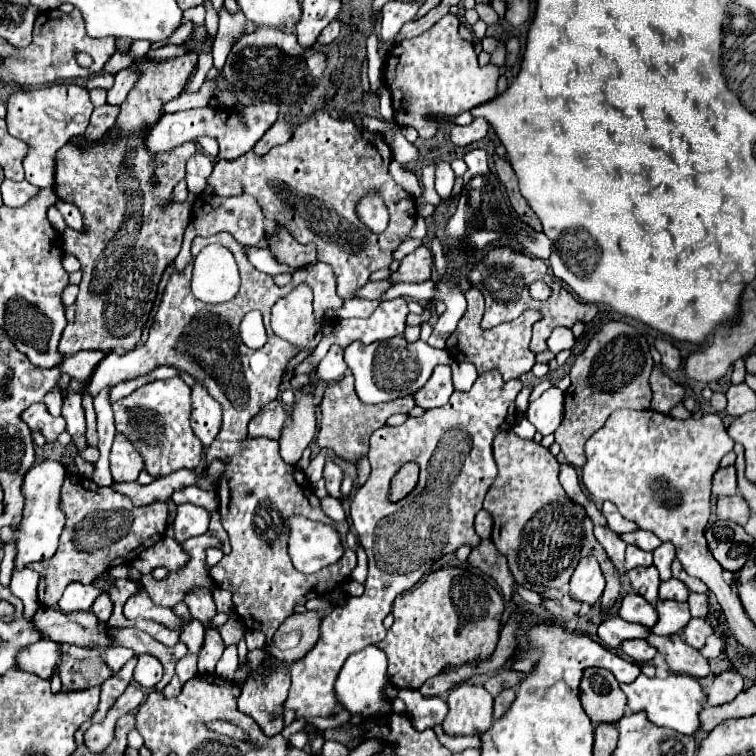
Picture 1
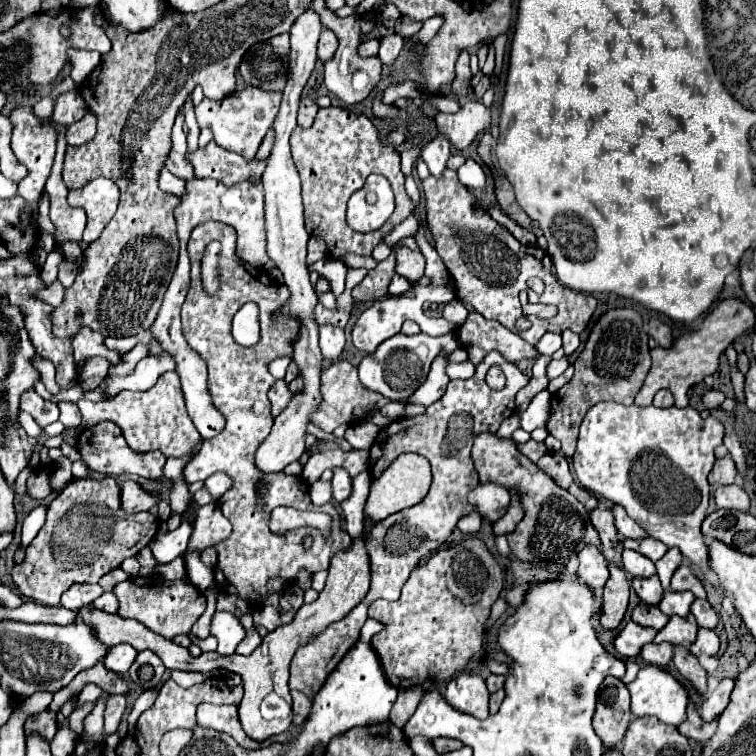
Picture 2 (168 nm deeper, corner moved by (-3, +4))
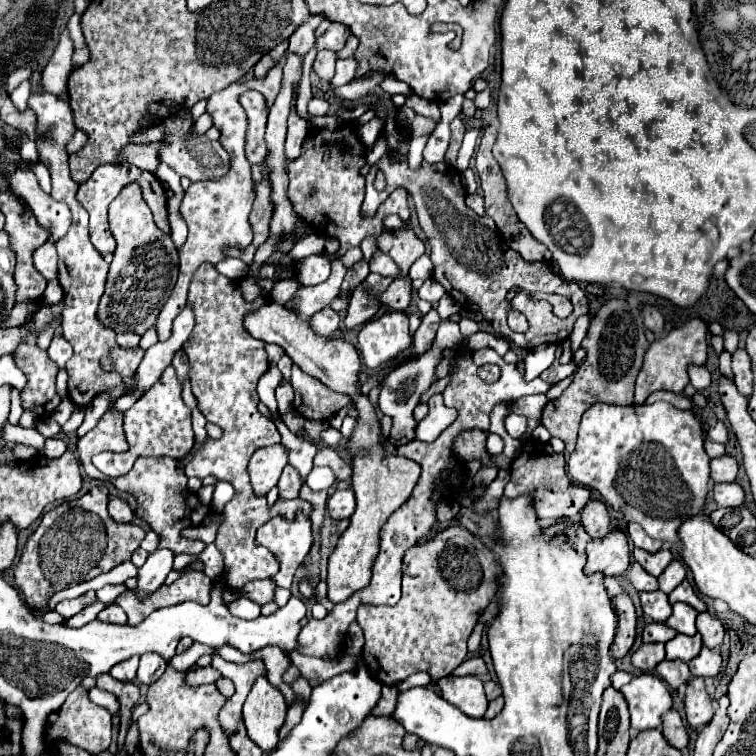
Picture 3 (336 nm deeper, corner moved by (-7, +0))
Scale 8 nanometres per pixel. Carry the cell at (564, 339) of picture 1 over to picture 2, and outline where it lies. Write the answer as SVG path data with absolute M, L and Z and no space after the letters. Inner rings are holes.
M547 333L541 337L541 341L535 345L539 355L553 355L561 347L561 335L559 333Z

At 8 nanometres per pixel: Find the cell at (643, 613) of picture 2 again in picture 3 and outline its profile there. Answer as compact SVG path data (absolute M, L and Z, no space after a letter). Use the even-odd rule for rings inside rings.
M649 623L643 629L643 643L667 643L677 635L675 629L669 629L665 623Z

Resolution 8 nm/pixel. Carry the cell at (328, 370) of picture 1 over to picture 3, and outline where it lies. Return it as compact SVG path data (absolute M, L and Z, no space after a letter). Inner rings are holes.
M323 307L321 311L317 311L317 313L309 319L309 323L311 323L311 327L315 329L315 333L333 337L335 329L339 327L339 315L337 315L335 311L331 311L331 307Z

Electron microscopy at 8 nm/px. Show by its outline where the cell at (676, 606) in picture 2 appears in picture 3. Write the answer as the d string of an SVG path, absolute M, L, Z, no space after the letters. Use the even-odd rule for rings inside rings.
M677 603L677 605L673 605L673 613L665 625L683 635L695 635L697 633L695 617L697 617L697 613L693 607L687 607L687 603Z

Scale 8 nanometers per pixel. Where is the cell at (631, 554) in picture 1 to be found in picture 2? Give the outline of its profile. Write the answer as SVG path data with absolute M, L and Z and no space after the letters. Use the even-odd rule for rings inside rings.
M625 549L623 551L623 567L631 577L651 577L655 575L655 565L651 559L641 555L639 551Z

